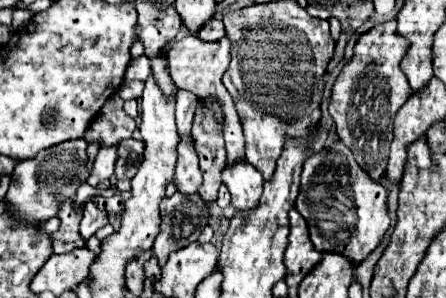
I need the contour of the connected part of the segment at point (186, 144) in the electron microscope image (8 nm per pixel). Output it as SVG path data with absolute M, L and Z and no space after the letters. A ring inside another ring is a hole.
M182 138L178 146L178 162L174 170L174 184L180 194L196 194L202 182L202 174L198 168L196 150L190 138Z

